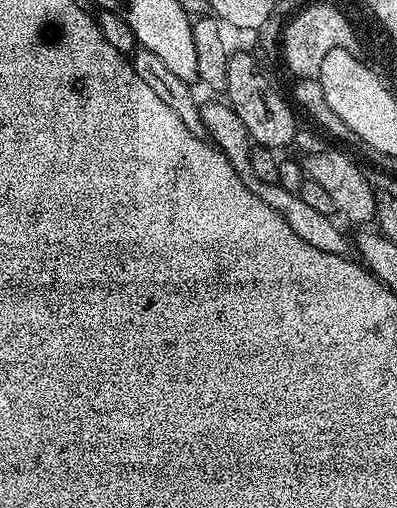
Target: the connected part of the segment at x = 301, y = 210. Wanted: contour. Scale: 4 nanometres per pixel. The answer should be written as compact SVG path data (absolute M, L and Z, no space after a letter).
M203 102L201 104L202 120L206 126L207 136L213 140L218 150L226 156L226 160L232 165L232 169L236 169L240 181L244 181L244 185L248 185L248 189L252 189L252 193L256 193L256 197L260 197L260 201L264 201L264 205L276 209L276 213L280 213L280 217L284 217L284 221L288 221L289 227L291 227L292 233L296 233L296 237L308 241L308 245L316 245L316 249L321 249L324 253L346 255L349 252L348 249L351 250L351 240L346 240L345 233L333 223L335 220L331 216L309 207L299 197L298 193L288 192L278 183L260 181L260 177L256 177L256 173L252 169L252 153L250 152L252 140L248 129L244 129L244 121L240 121L240 117L236 117L236 113L230 108L229 102L221 102Z

